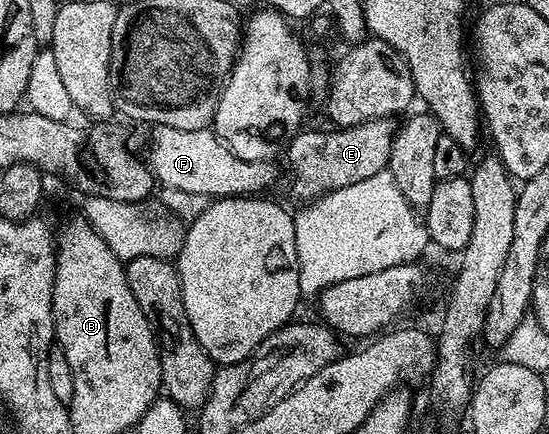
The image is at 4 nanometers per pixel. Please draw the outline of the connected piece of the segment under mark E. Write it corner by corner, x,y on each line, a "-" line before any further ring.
378,118
360,126
335,128
327,135
307,129
296,133
286,147
296,192
307,198
303,200
314,200
333,190
349,188
349,184
369,180
369,176
377,176
377,172
388,169
396,129
395,118

